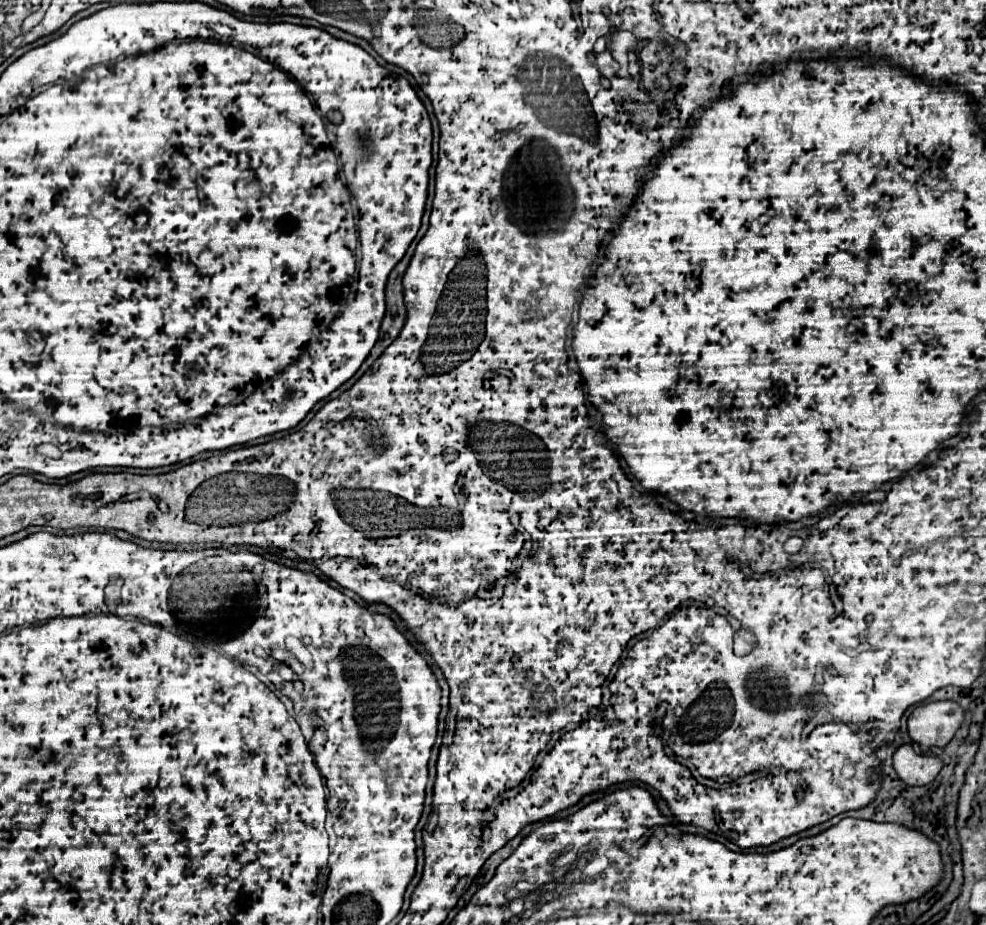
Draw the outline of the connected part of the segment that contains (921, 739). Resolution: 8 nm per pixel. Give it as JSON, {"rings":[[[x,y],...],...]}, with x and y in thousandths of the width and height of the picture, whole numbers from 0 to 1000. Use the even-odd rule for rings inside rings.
{"rings":[[[946,758],[932,762],[920,779],[922,797],[936,810],[958,808],[977,779],[977,766],[967,758]]]}

